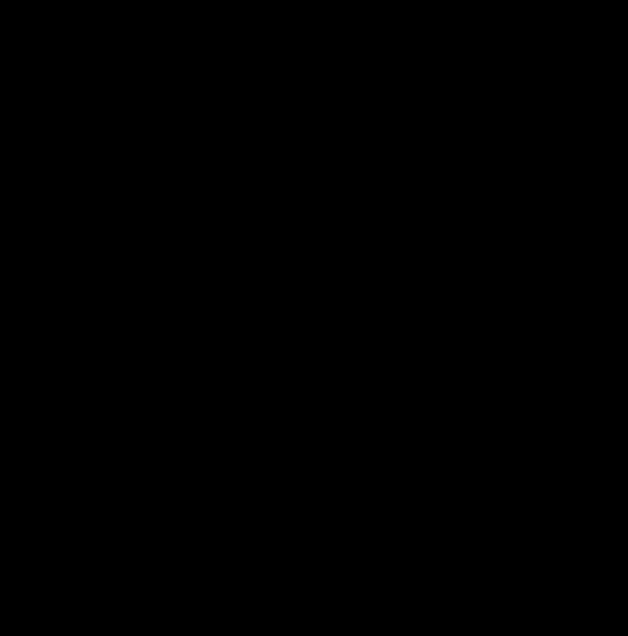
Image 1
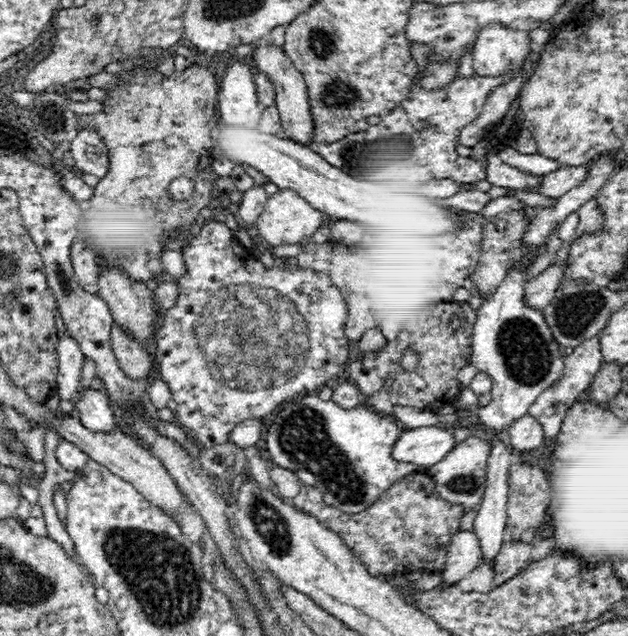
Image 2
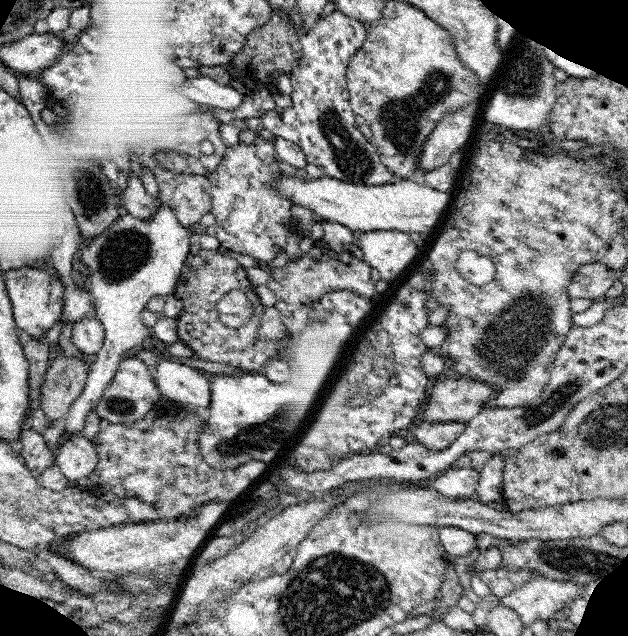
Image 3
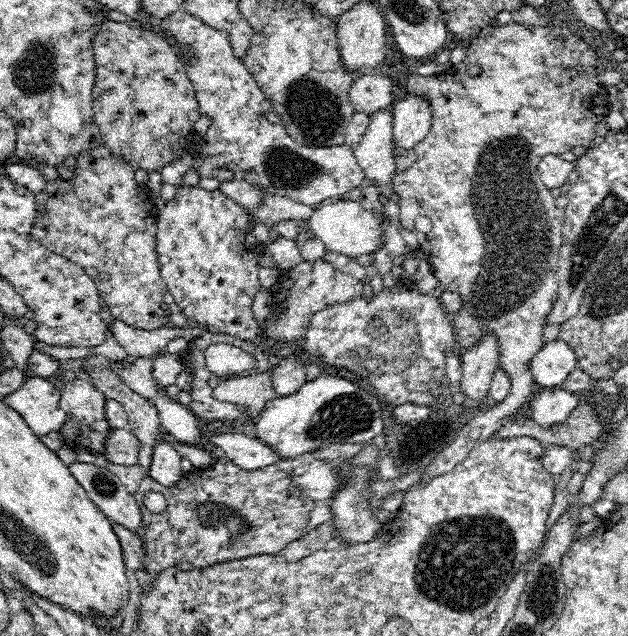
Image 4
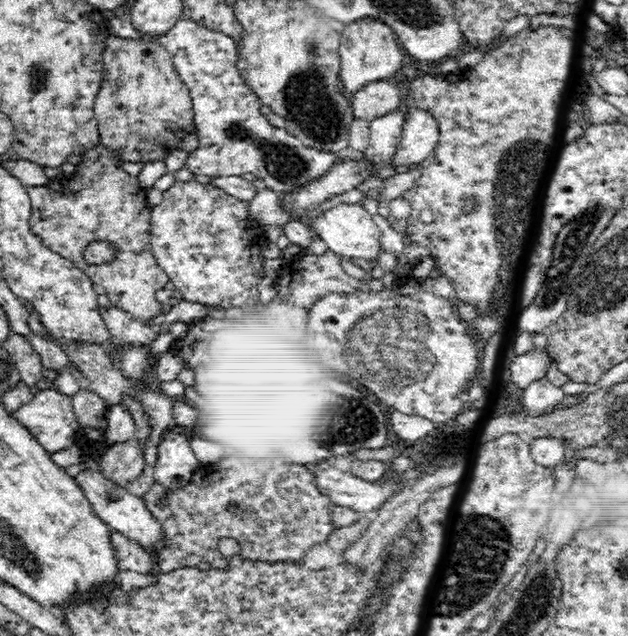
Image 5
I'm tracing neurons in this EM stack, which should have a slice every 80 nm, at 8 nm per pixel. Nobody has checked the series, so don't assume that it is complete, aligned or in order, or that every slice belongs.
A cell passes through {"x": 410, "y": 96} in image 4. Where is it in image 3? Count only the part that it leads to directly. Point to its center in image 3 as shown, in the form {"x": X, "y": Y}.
{"x": 409, "y": 207}

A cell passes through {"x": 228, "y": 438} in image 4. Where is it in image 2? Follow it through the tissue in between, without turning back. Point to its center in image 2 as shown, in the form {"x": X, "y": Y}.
{"x": 426, "y": 446}

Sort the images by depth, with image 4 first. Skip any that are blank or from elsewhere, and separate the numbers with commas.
4, 5, 3, 2

